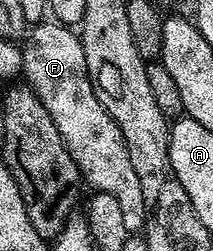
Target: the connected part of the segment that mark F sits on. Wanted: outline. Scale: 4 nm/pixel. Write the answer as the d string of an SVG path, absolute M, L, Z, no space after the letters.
M43 19L30 26L21 50L22 76L37 99L45 103L45 111L49 111L57 131L61 131L61 139L69 155L79 165L82 180L86 184L88 181L95 193L113 195L113 199L117 199L121 206L128 234L138 234L147 223L145 194L133 171L129 147L125 147L125 139L117 123L113 123L109 111L101 107L95 88L91 86L80 34L70 25L63 25L54 19Z

